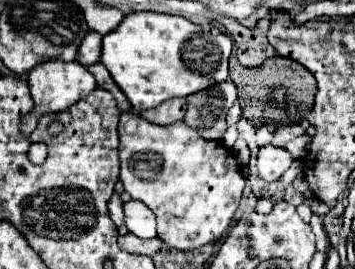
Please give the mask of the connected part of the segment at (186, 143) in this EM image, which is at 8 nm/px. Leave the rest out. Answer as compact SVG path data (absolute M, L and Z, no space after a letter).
M132 112L120 116L120 180L124 190L134 198L144 202L156 216L158 236L172 248L194 250L208 242L216 242L232 222L232 216L240 204L244 190L244 176L234 154L224 148L222 142L204 140L194 132L194 128L184 122L170 126L150 124Z

